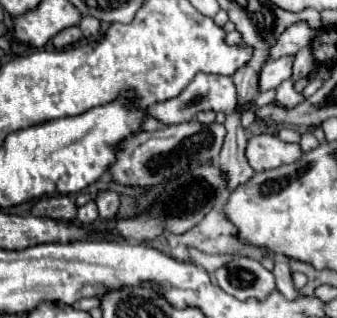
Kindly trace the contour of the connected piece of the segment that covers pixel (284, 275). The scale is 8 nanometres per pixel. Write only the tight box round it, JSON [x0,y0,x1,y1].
[273,257,297,299]

